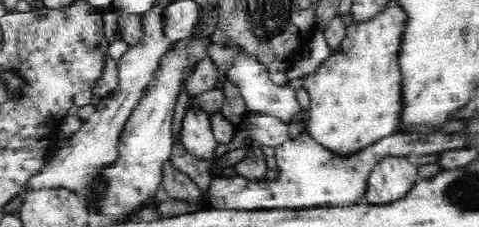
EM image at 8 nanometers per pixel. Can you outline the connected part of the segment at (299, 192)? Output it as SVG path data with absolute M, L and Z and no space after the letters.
M307 132L299 134L294 139L288 138L281 145L275 147L275 157L277 163L278 178L276 180L247 179L241 176L218 176L213 177L210 187L207 189L209 207L228 210L262 210L262 209L290 209L302 210L322 207L345 207L357 204L357 199L361 199L367 191L368 177L376 162L389 155L406 156L412 153L415 155L440 154L451 149L463 149L463 132L439 132L431 135L415 135L414 133L395 132L387 137L379 138L373 145L367 145L365 149L351 154L331 153L325 149L318 141L315 141Z

